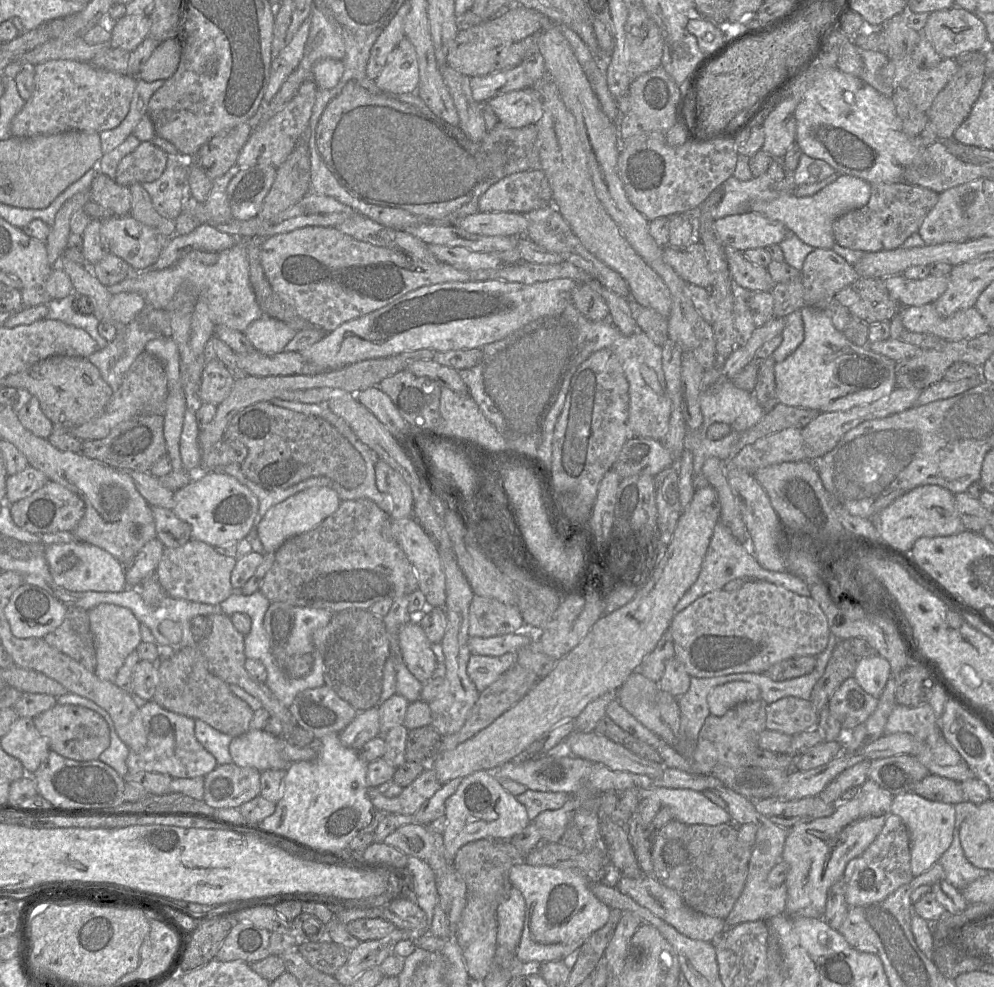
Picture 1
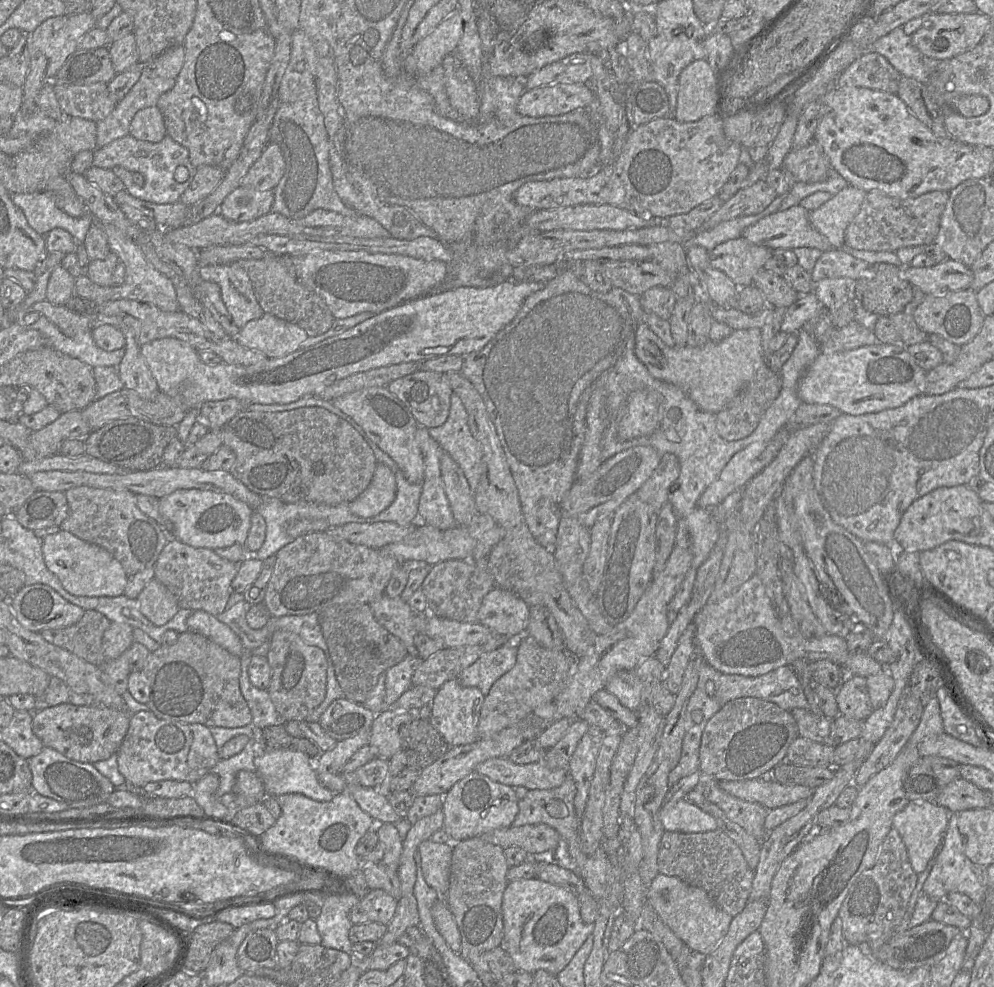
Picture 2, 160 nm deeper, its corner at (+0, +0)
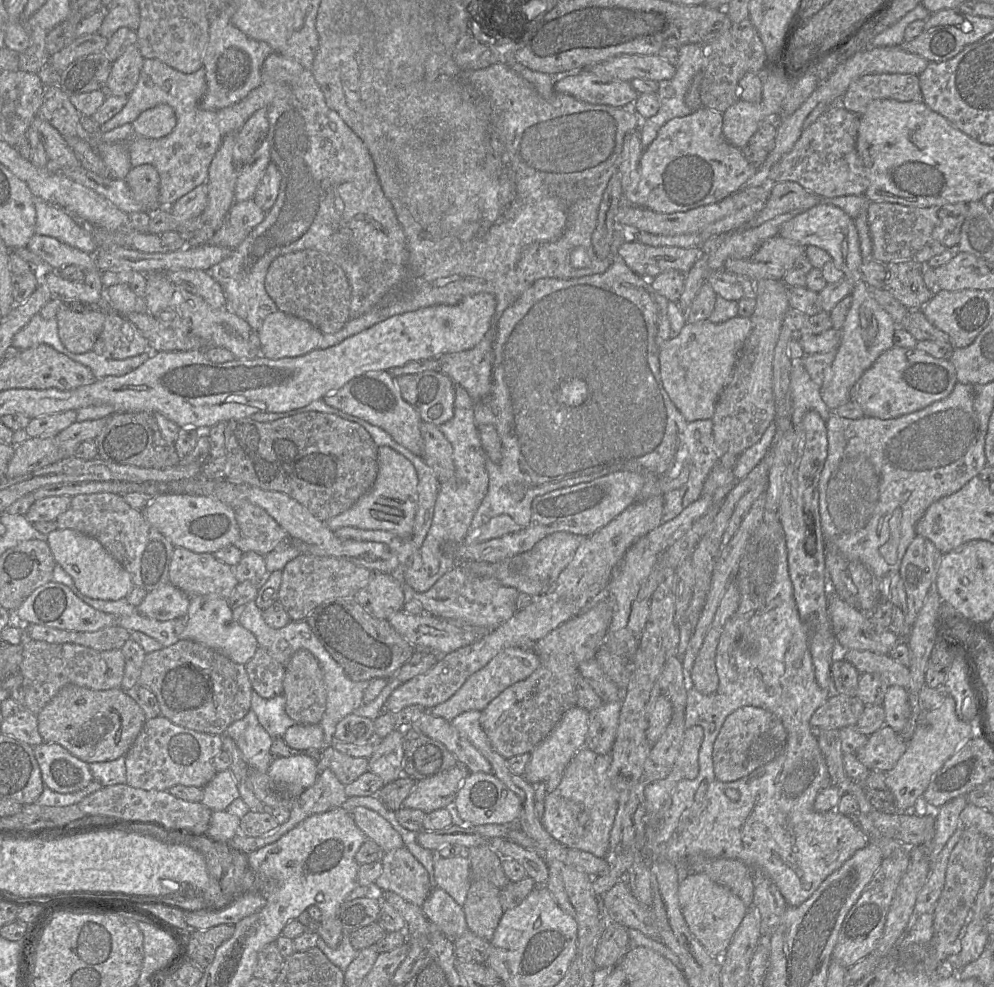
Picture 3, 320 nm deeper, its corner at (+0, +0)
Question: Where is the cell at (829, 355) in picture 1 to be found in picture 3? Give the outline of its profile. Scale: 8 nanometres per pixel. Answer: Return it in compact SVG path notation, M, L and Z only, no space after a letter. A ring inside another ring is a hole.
M893 346L882 353L851 390L851 400L860 405L864 415L893 419L919 411L948 397L958 383L950 360L935 358L917 348Z

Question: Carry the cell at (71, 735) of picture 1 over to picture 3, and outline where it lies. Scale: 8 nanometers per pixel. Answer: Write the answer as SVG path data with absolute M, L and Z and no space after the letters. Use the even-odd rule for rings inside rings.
M64 686L36 715L38 732L45 743L56 743L87 764L125 756L146 718L140 706L123 689L91 690Z

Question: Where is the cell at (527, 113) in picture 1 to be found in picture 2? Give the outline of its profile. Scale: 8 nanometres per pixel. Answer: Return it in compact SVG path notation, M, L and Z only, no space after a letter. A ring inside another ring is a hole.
M555 84L525 91L517 111L528 117L559 116L596 103L596 94L586 84Z

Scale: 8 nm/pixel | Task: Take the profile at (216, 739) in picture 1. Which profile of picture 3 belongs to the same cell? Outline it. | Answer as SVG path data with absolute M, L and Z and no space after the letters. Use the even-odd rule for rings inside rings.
M252 709L242 719L232 723L223 734L235 741L250 768L267 772L272 762L270 748L273 738L260 725Z

